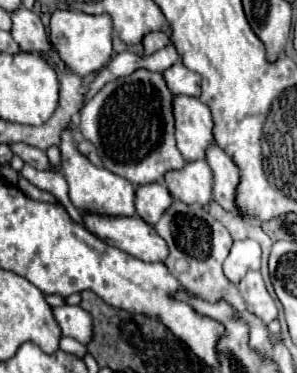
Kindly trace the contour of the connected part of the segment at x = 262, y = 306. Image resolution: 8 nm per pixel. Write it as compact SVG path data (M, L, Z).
M249 272L241 282L239 282L239 290L243 294L243 298L247 300L247 304L251 306L251 310L263 318L267 324L271 320L277 318L277 304L271 298L271 294L265 288L265 282L261 278L261 272Z

